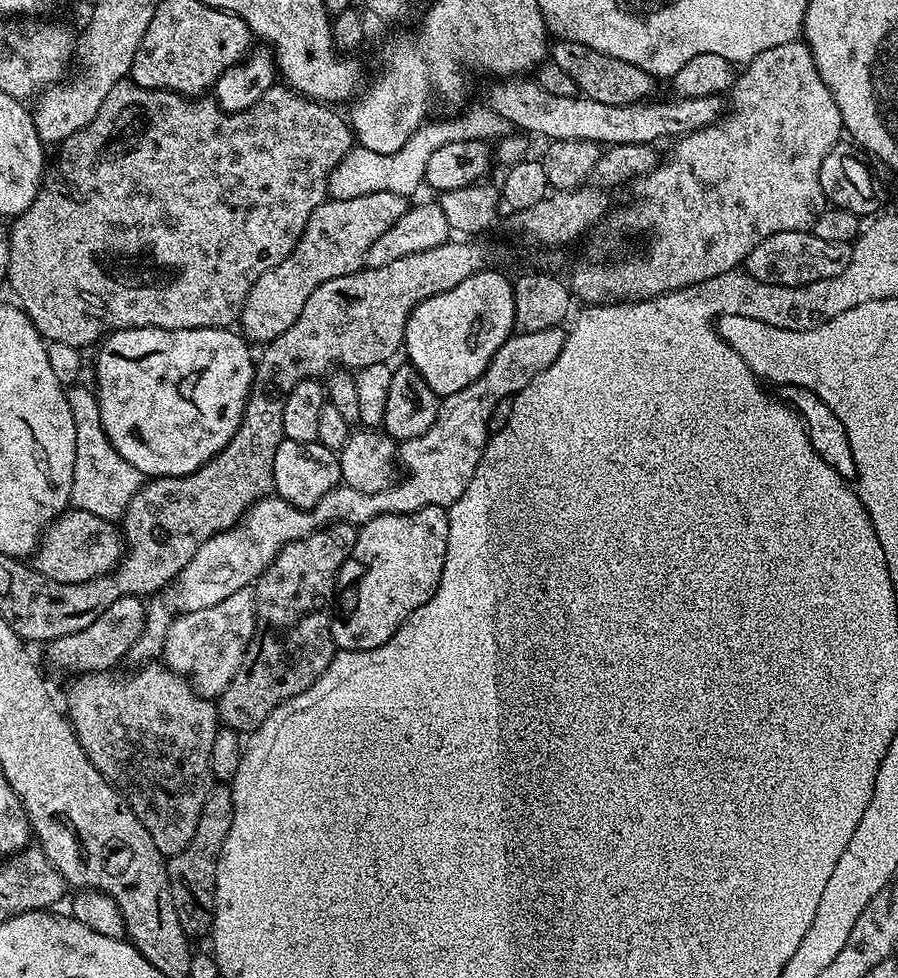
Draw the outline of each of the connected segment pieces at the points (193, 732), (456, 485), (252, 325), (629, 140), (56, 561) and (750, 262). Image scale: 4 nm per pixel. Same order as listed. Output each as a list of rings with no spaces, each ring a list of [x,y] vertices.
[[[149,662],[132,670],[129,676],[115,676],[115,671],[85,672],[77,675],[68,688],[66,715],[78,742],[92,764],[130,801],[134,814],[150,830],[154,846],[166,858],[182,854],[198,830],[206,794],[214,777],[211,751],[218,729],[218,713],[213,701],[197,696],[185,677],[171,672],[162,662]]]
[[[557,326],[509,336],[478,379],[458,390],[458,394],[441,399],[434,426],[430,426],[426,434],[399,445],[398,464],[402,469],[402,478],[397,479],[392,487],[377,492],[363,492],[337,486],[312,508],[299,508],[275,494],[259,500],[233,528],[202,542],[198,554],[194,554],[194,558],[190,558],[190,562],[186,562],[186,566],[176,575],[170,588],[171,603],[180,612],[218,606],[218,602],[226,602],[226,598],[237,590],[252,588],[270,562],[274,562],[274,558],[290,542],[305,540],[311,532],[325,526],[336,526],[339,520],[359,526],[382,514],[410,514],[426,506],[447,509],[458,502],[466,486],[470,486],[470,478],[474,478],[484,447],[488,444],[488,423],[490,414],[494,414],[494,406],[498,406],[502,398],[515,396],[535,376],[542,374],[542,370],[546,370],[546,366],[550,366],[550,362],[562,354],[565,335],[565,329]]]
[[[389,192],[362,194],[362,198],[345,200],[325,199],[316,207],[314,214],[310,214],[304,233],[292,253],[254,282],[238,321],[243,335],[252,342],[267,342],[290,330],[290,326],[294,326],[294,318],[302,314],[306,298],[310,298],[322,282],[342,278],[365,267],[364,259],[370,246],[374,246],[374,242],[378,242],[378,238],[382,238],[382,234],[386,234],[386,230],[390,230],[390,226],[394,226],[409,207],[409,197]]]
[[[500,78],[495,82],[492,82],[492,85],[488,88],[488,100],[486,100],[486,106],[490,110],[494,110],[494,114],[498,114],[504,121],[506,121],[509,125],[513,124],[513,129],[519,130],[521,133],[529,134],[528,132],[533,132],[536,136],[545,136],[545,141],[551,142],[553,140],[594,140],[597,144],[601,146],[611,146],[614,144],[650,144],[655,145],[657,143],[656,140],[664,140],[667,136],[672,136],[671,138],[679,138],[681,136],[689,136],[691,132],[697,132],[698,130],[702,130],[706,126],[710,126],[711,124],[715,124],[717,120],[720,119],[721,116],[724,115],[726,111],[726,100],[723,95],[718,96],[707,96],[706,98],[671,98],[670,101],[656,101],[653,102],[641,102],[638,104],[623,104],[622,106],[610,106],[606,102],[598,102],[594,98],[590,98],[589,96],[585,96],[583,94],[579,96],[575,96],[574,98],[561,98],[555,96],[554,94],[549,94],[547,90],[542,90],[542,86],[538,86],[535,82],[535,79],[532,78]]]
[[[69,507],[44,529],[30,563],[36,571],[54,582],[77,584],[90,582],[111,572],[119,564],[125,551],[121,529],[113,521],[98,518],[98,514],[90,514],[86,510]]]
[[[810,230],[806,232],[783,232],[766,238],[744,259],[742,268],[758,282],[766,282],[774,286],[806,286],[814,282],[822,282],[826,278],[838,278],[842,270],[846,270],[852,261],[852,244],[846,242],[826,242],[826,238],[818,238]]]

